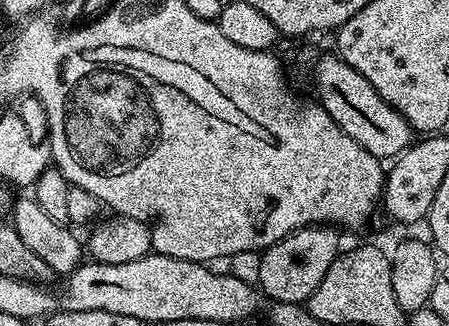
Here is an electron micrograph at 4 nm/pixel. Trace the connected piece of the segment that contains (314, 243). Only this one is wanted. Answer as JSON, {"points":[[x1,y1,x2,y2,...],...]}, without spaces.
{"points":[[309,225,279,239,260,254,259,277,256,284,269,301,282,301,292,305,308,302,309,296,319,287,327,267,337,258,342,248,341,237,332,225]]}

